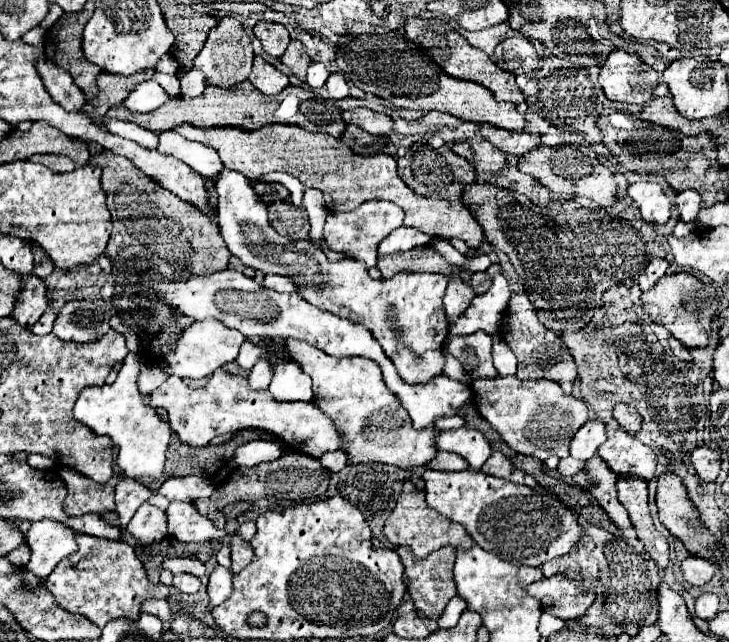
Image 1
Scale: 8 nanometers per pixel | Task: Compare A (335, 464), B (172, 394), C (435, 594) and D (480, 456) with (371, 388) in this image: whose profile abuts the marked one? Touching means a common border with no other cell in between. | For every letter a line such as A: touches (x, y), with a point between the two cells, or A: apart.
A: touches (346, 456)
B: touches (331, 422)
C: apart
D: touches (436, 441)

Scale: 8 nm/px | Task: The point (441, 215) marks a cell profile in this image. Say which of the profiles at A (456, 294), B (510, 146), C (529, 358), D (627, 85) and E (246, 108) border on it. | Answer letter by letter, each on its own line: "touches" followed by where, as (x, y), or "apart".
A: apart
B: apart
C: apart
D: apart
E: touches (258, 129)

